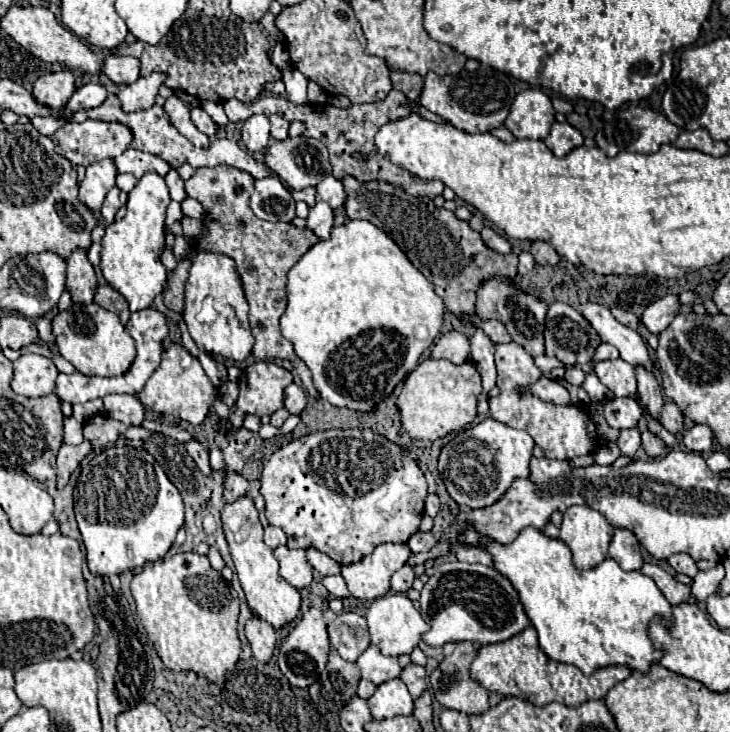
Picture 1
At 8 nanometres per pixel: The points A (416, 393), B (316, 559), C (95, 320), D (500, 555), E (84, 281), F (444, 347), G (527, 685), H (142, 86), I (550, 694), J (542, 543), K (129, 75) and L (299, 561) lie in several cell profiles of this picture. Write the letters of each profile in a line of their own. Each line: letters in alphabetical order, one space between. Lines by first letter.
A
B
C
D J
E
F
G I
H
K
L

